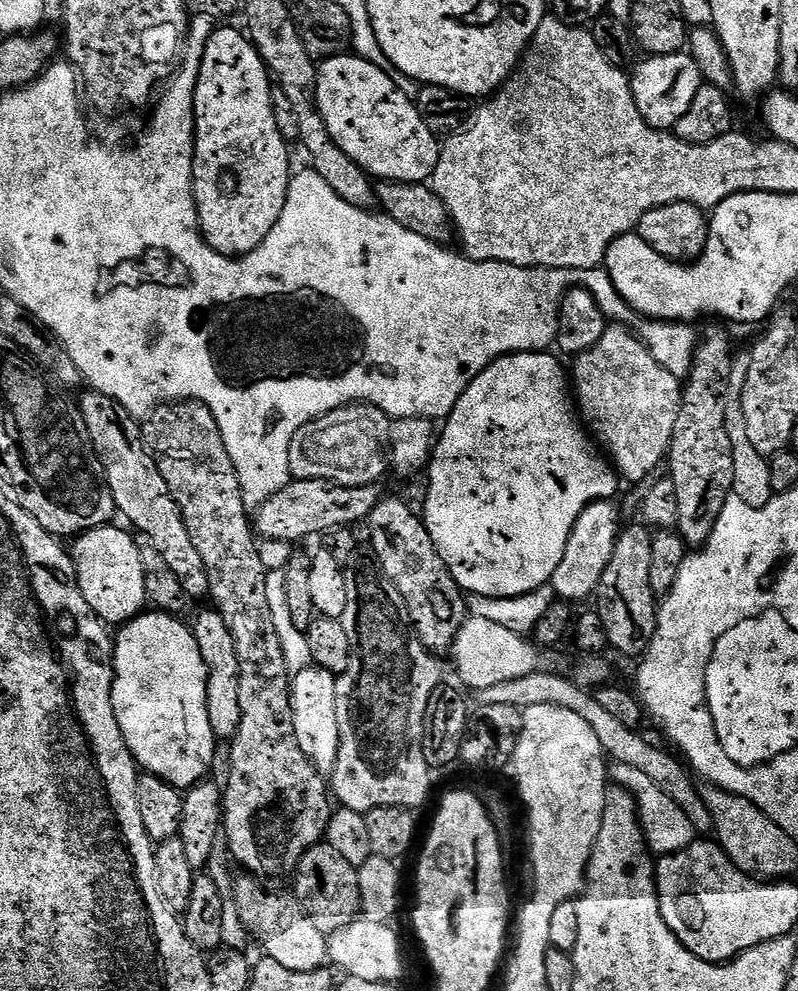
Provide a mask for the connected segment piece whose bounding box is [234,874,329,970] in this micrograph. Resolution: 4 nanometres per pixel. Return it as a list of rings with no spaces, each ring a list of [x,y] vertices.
[[[240,874],[234,880],[234,899],[238,914],[248,928],[249,937],[264,947],[263,955],[286,966],[286,970],[318,970],[329,963],[328,936],[306,914],[295,895],[267,892],[255,876]]]

